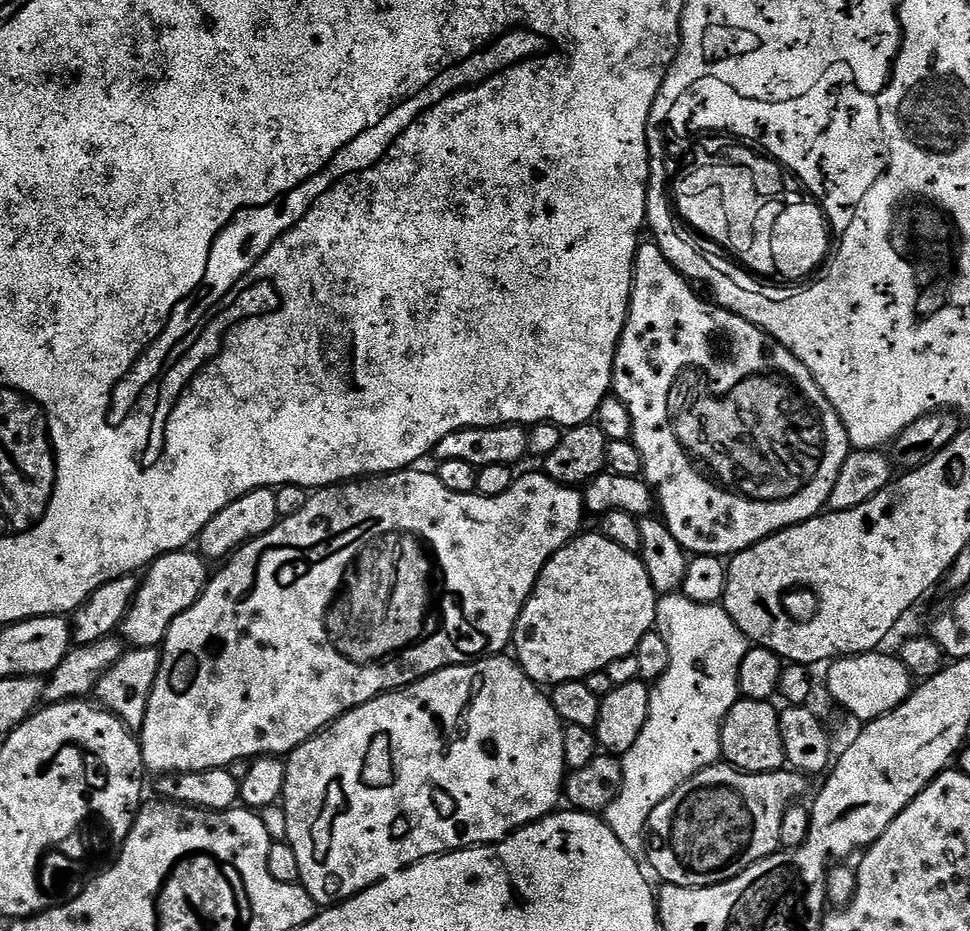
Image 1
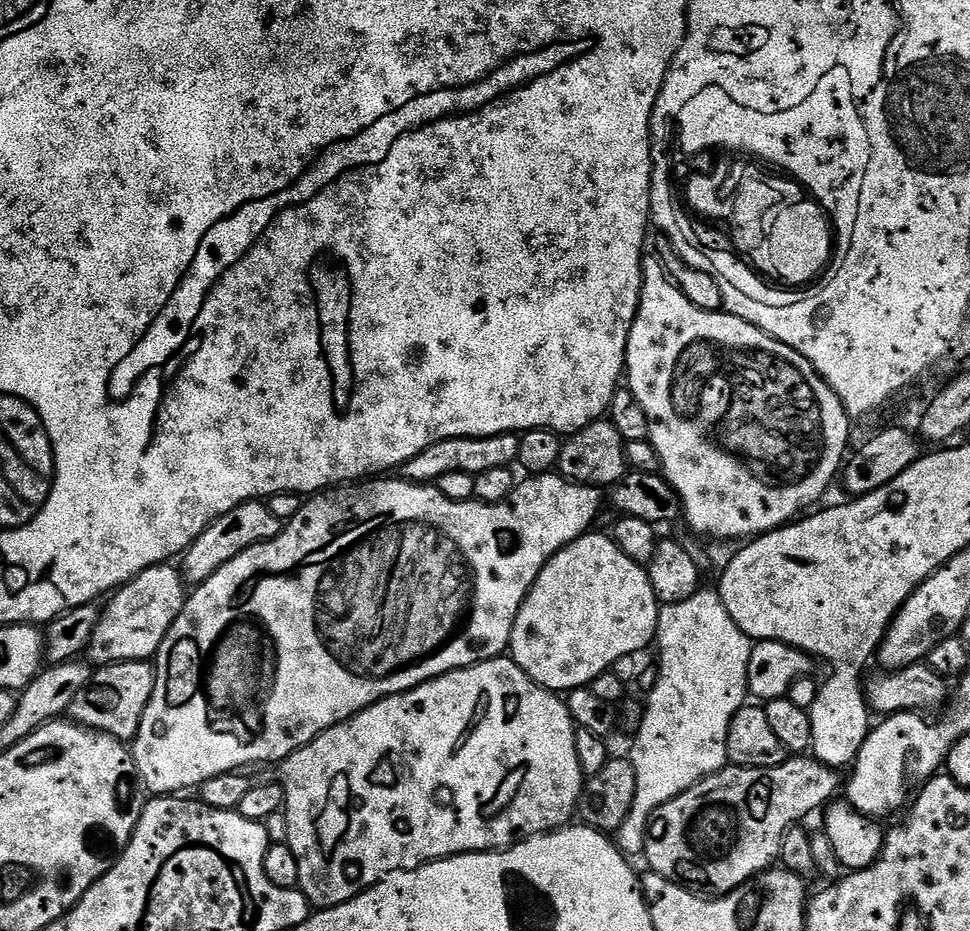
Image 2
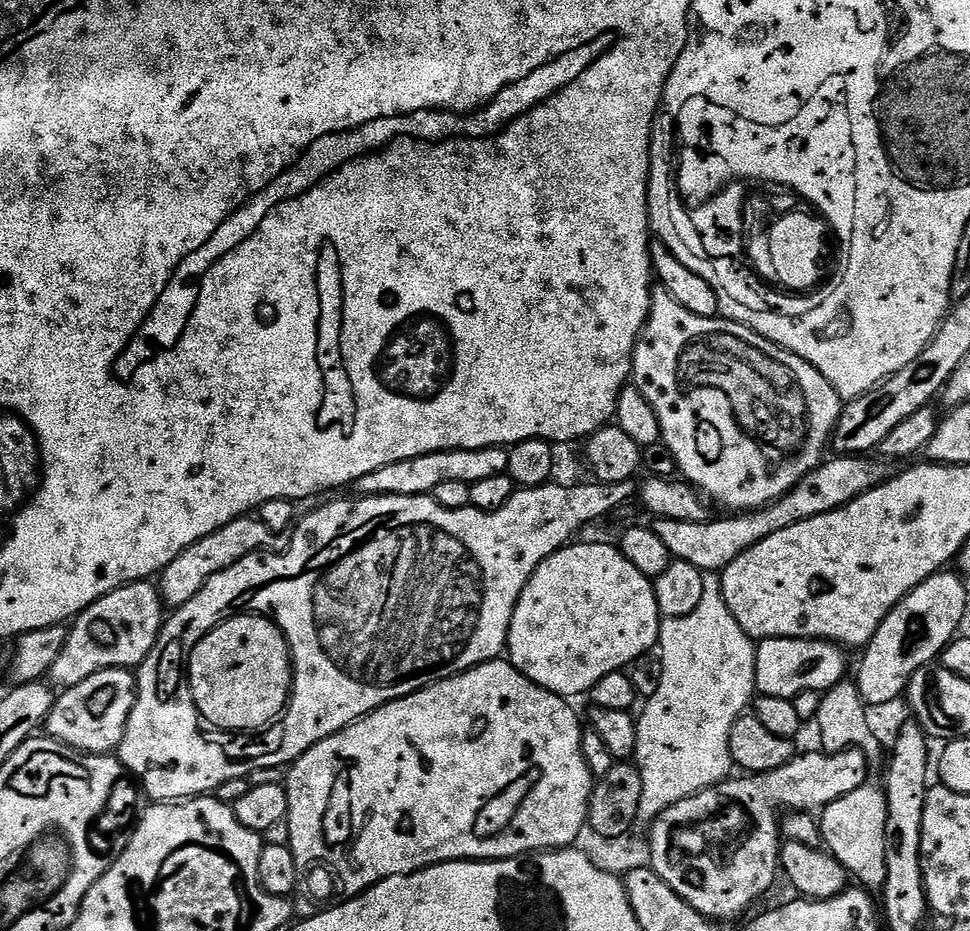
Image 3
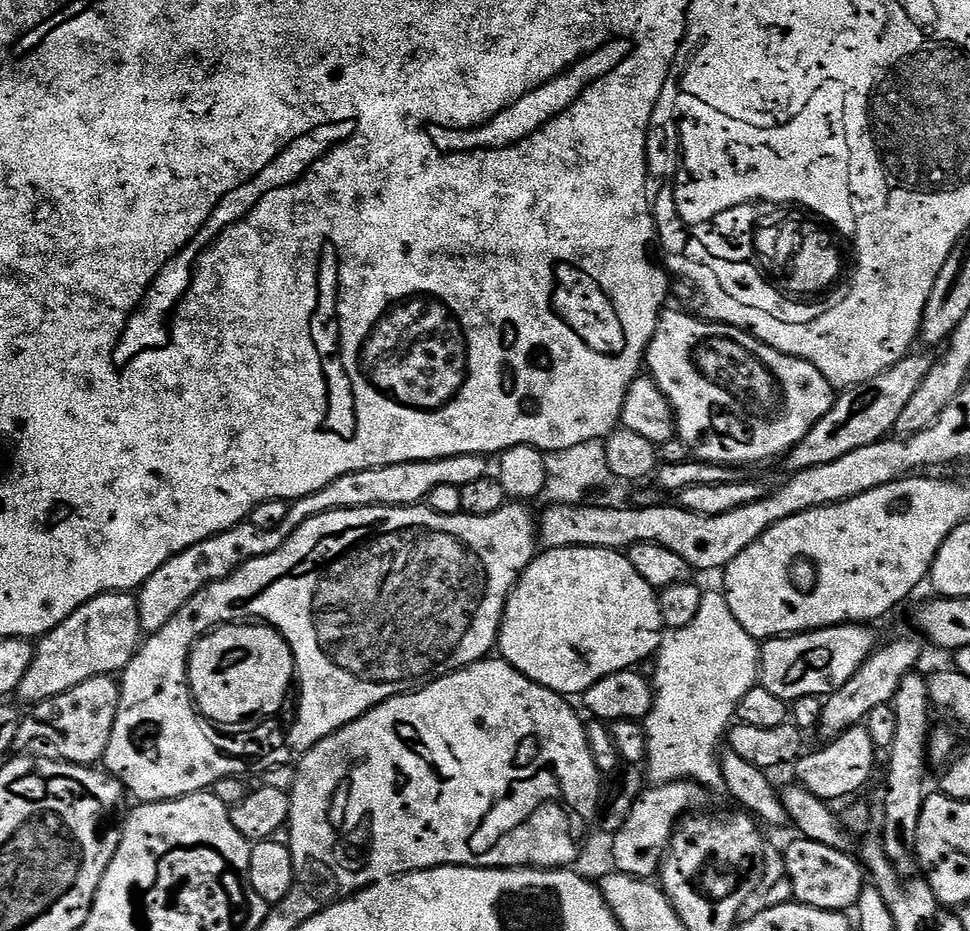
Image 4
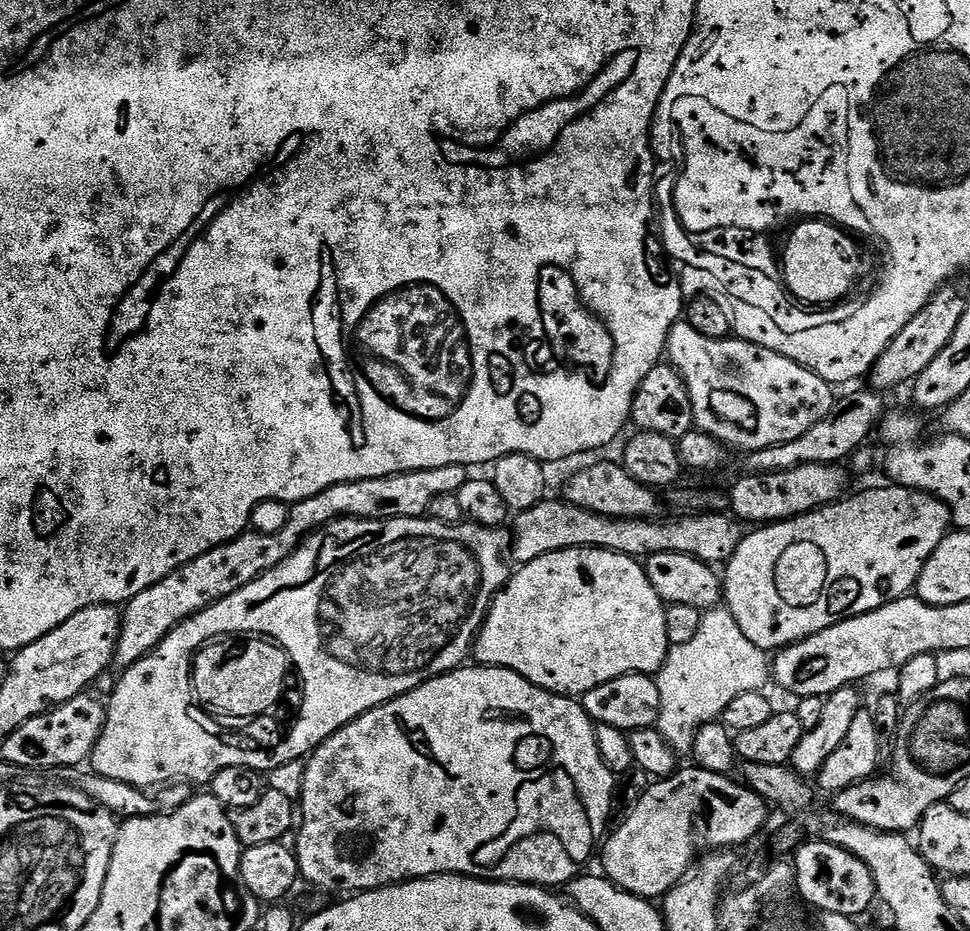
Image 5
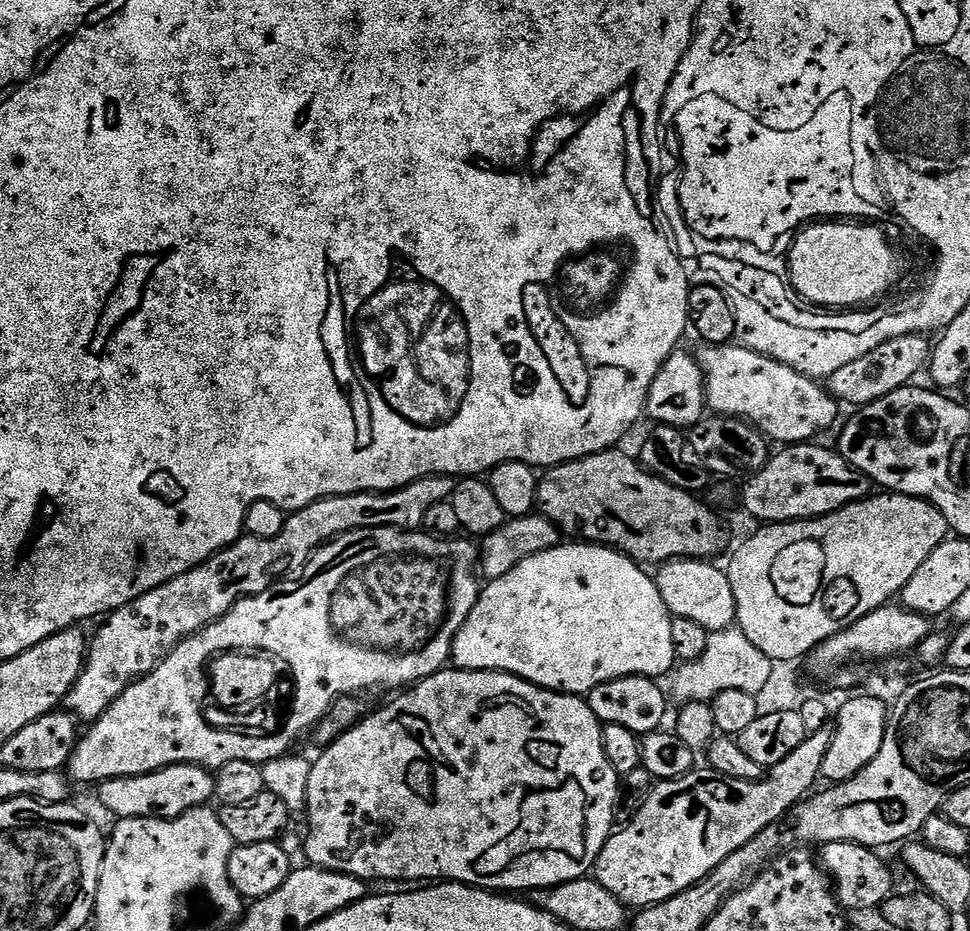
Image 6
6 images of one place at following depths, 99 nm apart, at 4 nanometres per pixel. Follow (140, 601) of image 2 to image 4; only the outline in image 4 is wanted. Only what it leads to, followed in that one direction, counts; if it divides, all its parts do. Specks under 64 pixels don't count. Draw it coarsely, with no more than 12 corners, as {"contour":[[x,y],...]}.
{"contour":[[107,592],[35,645],[35,706],[123,673],[142,647],[135,595]]}

